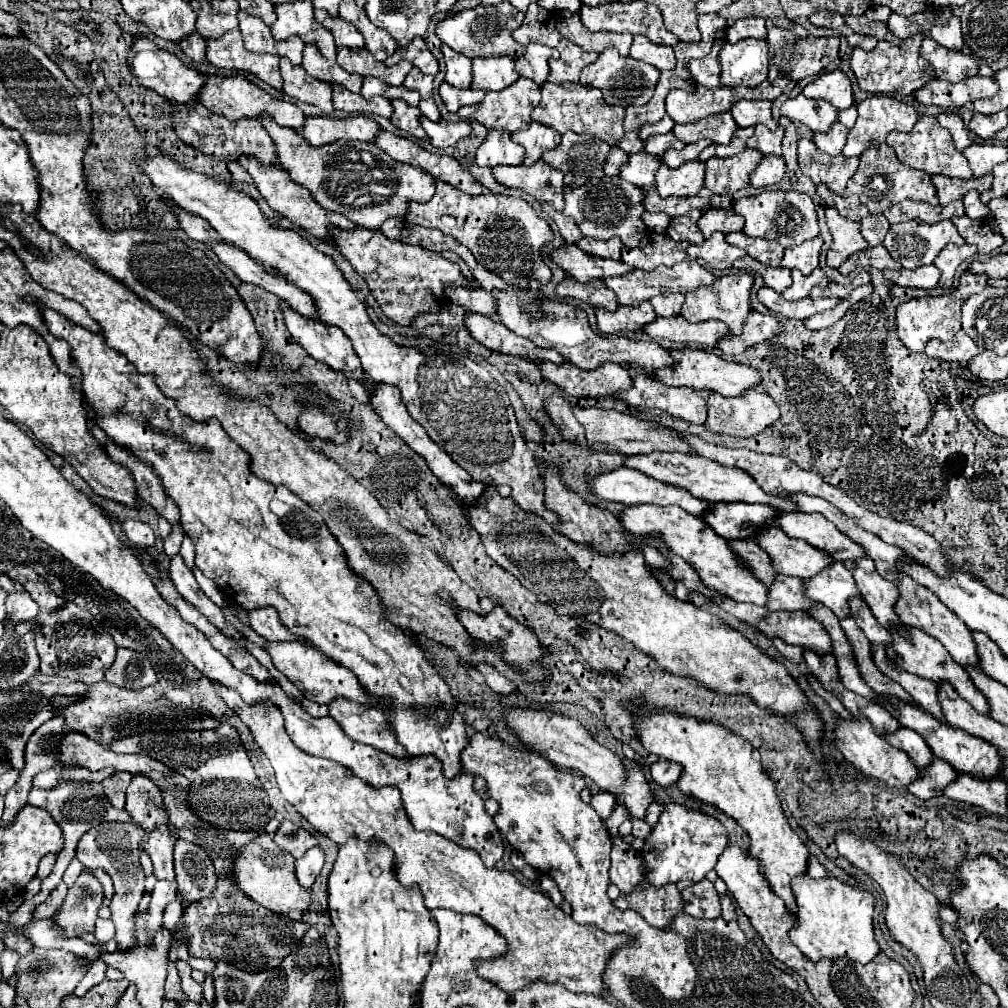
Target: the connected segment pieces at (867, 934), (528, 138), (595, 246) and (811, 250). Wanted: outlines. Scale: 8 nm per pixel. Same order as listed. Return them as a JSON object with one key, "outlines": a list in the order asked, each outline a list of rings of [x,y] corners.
{"outlines":[[[[802,875],[792,881],[792,893],[798,909],[792,913],[796,919],[796,927],[790,929],[788,935],[792,943],[798,945],[798,949],[810,959],[838,959],[844,955],[852,961],[868,963],[874,959],[874,955],[878,955],[880,947],[872,931],[874,897],[870,891],[846,885],[836,877],[812,879],[808,875]]],[[[530,123],[526,131],[516,131],[512,133],[512,137],[526,149],[524,165],[534,165],[536,161],[542,159],[546,151],[560,145],[560,135],[538,123]]],[[[582,237],[576,245],[588,255],[616,259],[616,261],[620,259],[620,251],[622,251],[622,241],[618,241],[618,237],[614,237],[610,241],[590,241],[590,237]]],[[[814,237],[814,239],[806,241],[806,243],[798,245],[798,247],[786,249],[784,259],[782,259],[782,267],[798,269],[804,275],[810,275],[818,267],[820,247],[822,247],[822,237]]]]}

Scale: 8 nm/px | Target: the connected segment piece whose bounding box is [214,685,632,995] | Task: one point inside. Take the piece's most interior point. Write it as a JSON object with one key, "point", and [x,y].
{"point":[544,943]}

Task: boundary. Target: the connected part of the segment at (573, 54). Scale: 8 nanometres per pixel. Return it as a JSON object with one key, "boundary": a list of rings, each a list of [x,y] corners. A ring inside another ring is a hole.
{"boundary":[[[564,39],[558,47],[560,47],[560,59],[550,59],[550,75],[548,75],[550,83],[578,81],[580,71],[598,59],[598,53],[582,51]]]}

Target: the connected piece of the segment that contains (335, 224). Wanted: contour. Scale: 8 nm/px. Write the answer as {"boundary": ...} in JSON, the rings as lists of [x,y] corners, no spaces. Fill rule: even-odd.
{"boundary":[[[246,157],[246,161],[240,161],[240,165],[250,173],[250,177],[254,179],[256,189],[260,191],[264,201],[274,211],[278,211],[282,217],[290,219],[296,227],[308,231],[312,237],[328,241],[328,239],[332,239],[330,229],[356,229],[358,227],[356,223],[352,223],[350,219],[342,217],[338,213],[326,213],[326,209],[322,209],[316,201],[312,201],[312,197],[310,197],[310,193],[306,189],[302,189],[302,187],[294,185],[294,181],[290,181],[290,175],[284,173],[280,169],[280,165],[274,165],[274,169],[266,169],[266,167],[260,167],[258,161],[250,161],[250,157]]]}

